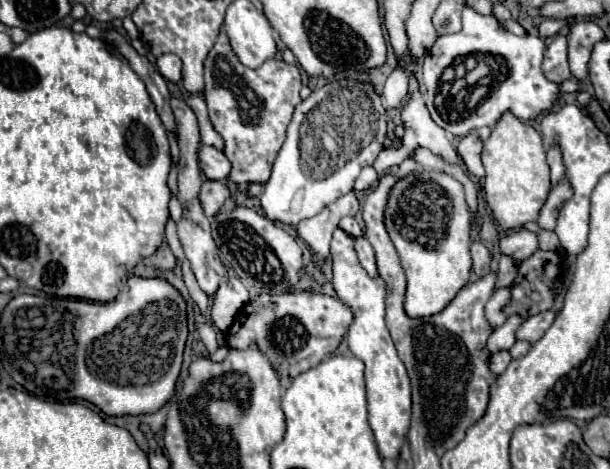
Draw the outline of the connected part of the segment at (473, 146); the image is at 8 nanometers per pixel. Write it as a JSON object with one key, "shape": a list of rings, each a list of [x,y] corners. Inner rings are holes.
{"shape":[[[468,134],[458,142],[458,154],[462,156],[466,168],[470,174],[474,174],[476,178],[484,176],[484,166],[480,160],[480,152],[482,152],[482,140],[476,134]]]}

